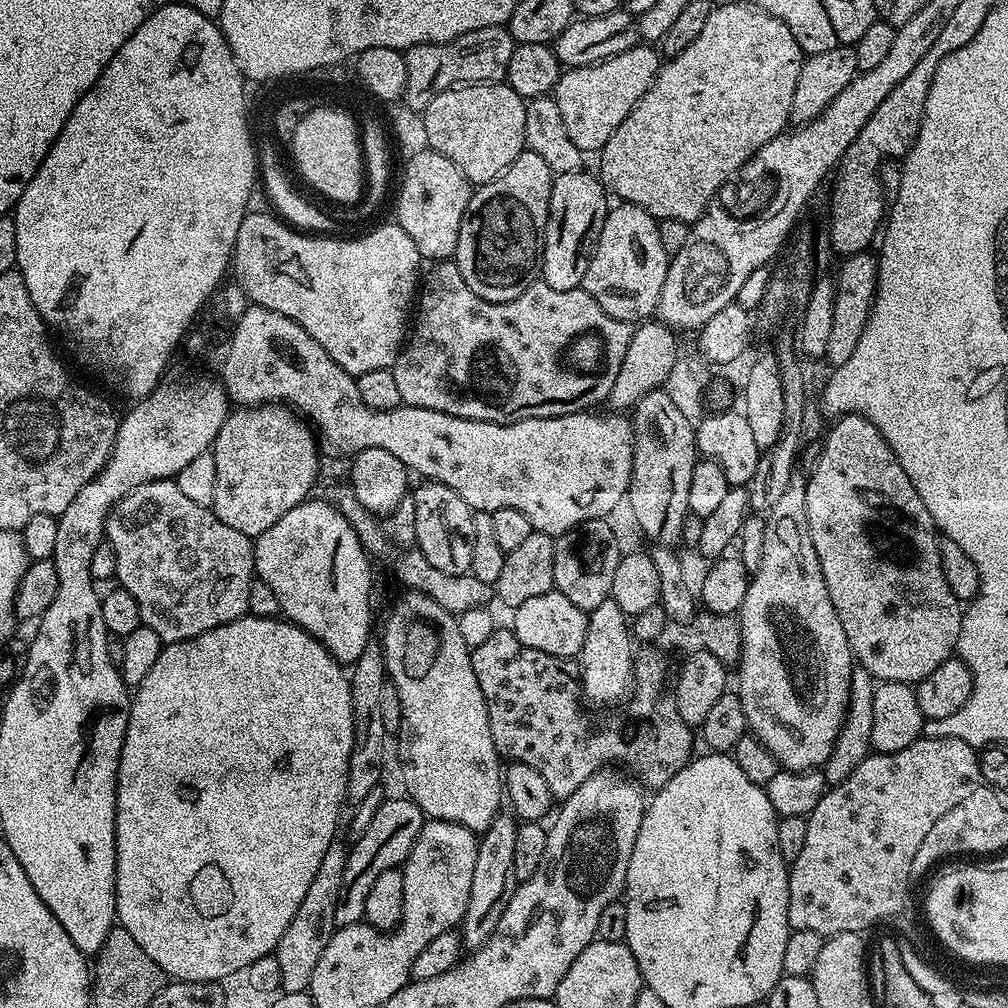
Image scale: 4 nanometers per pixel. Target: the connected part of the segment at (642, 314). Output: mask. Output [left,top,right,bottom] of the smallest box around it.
[582,204,670,325]

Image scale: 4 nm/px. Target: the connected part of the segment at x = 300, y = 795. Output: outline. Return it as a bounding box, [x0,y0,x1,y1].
[116,614,354,982]

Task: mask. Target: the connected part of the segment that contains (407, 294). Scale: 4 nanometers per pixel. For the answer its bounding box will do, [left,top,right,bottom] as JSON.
[230,211,422,377]

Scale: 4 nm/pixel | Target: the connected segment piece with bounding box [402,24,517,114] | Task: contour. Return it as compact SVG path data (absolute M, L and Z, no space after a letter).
M502 24L486 26L482 30L470 30L470 34L462 34L450 42L441 44L419 44L404 52L406 70L404 71L404 94L402 104L416 113L423 113L430 102L447 88L463 86L465 84L499 84L507 77L510 64L510 54L514 54L517 43L515 38Z

